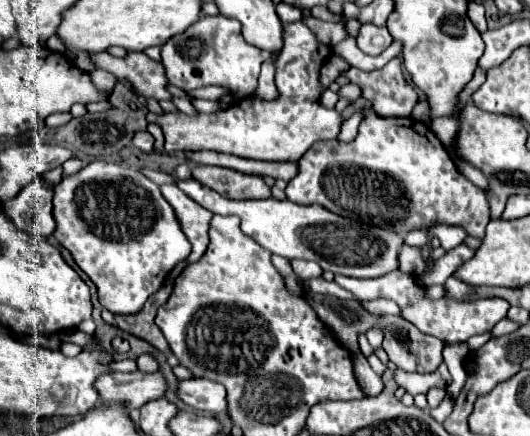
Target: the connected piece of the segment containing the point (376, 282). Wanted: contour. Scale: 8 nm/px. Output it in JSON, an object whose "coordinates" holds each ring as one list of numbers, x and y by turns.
{"coordinates":[[390,271,382,277,376,279,354,279,346,275,336,275,334,281,350,291,354,297,362,301,372,301,372,299,392,299,400,307,400,315,406,317,412,325,416,325,422,333,432,335,436,339,442,339,444,343,456,343,456,341,466,341,472,335,490,331,498,321,502,321,510,309,510,305,504,299,478,299,478,301,454,301,454,299,430,299,426,297,426,287,414,279,414,275,404,273,404,271]]}

